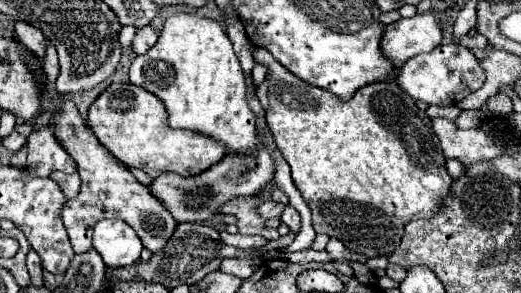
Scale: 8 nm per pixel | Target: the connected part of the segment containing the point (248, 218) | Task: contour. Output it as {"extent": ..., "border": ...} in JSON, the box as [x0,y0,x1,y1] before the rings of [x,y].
{"extent":[223,200,281,240],"border":[[[229,200],[223,208],[223,214],[235,214],[237,216],[237,228],[241,234],[261,234],[267,240],[279,240],[281,234],[277,230],[267,230],[265,220],[257,216],[257,200]]]}

